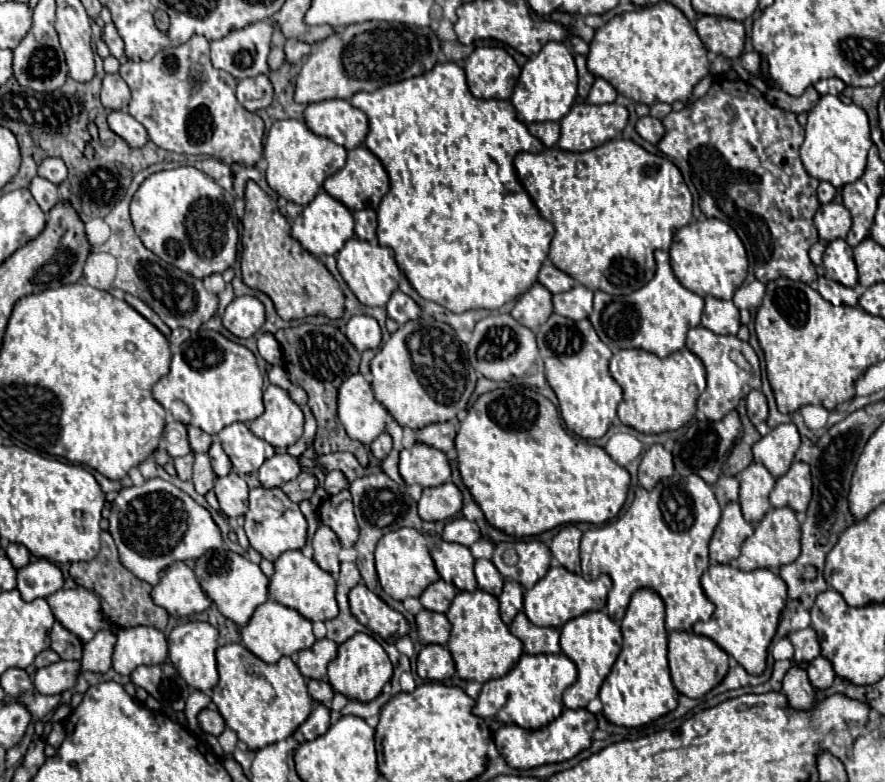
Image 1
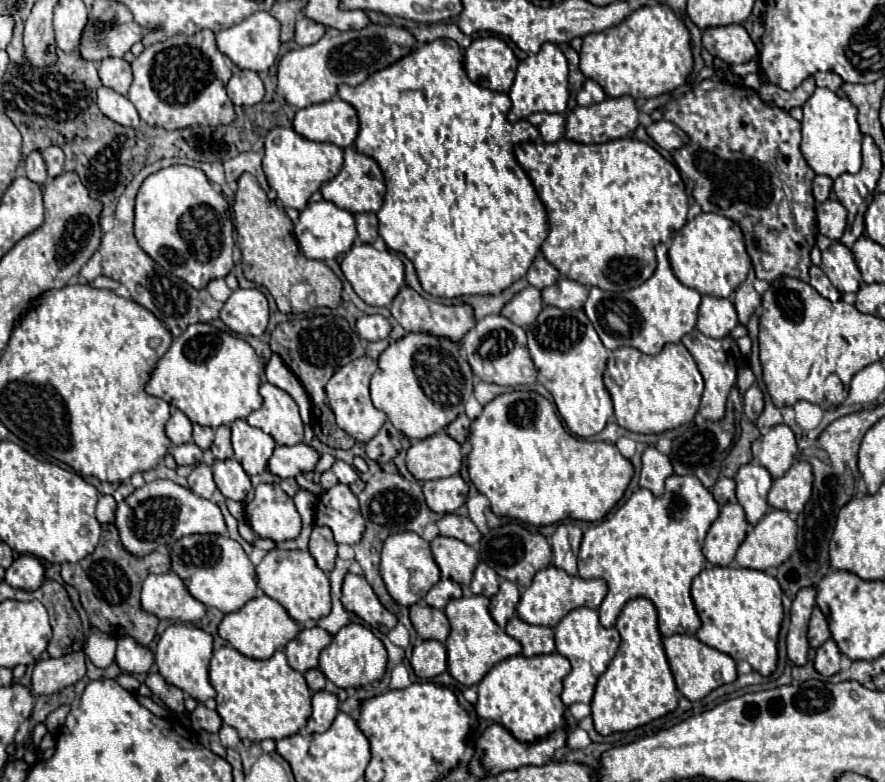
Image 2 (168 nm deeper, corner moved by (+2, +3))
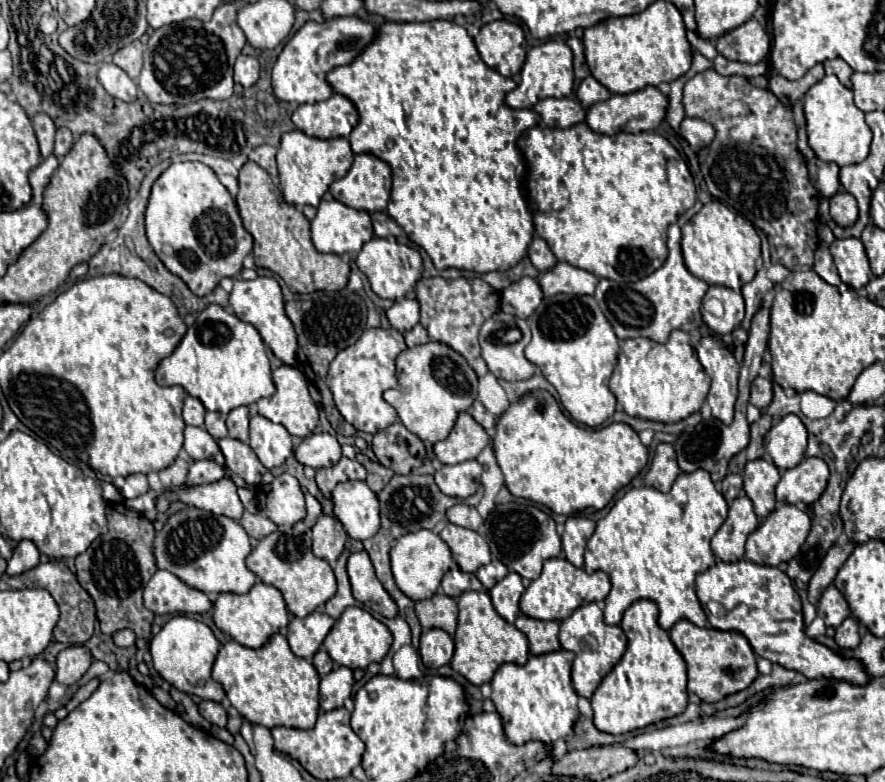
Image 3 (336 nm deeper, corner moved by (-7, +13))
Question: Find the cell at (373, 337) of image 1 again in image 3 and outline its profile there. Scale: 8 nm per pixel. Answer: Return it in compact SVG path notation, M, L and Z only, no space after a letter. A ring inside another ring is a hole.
M405 298L403 302L395 302L387 310L387 318L395 330L401 334L409 332L419 322L419 302L417 298Z

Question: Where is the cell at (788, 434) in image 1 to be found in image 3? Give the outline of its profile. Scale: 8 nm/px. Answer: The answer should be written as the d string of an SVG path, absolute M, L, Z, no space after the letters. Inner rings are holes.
M787 414L765 436L765 450L779 470L789 470L801 462L807 448L807 430L795 414Z

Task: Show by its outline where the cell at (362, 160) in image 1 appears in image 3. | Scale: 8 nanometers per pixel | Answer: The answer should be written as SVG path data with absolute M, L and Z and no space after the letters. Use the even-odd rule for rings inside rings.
M357 154L351 170L333 182L329 192L355 210L385 210L391 194L391 168L373 154Z

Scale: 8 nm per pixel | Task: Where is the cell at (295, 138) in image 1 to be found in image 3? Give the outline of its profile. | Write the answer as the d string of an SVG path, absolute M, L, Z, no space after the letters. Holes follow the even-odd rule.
M299 130L287 132L281 138L281 146L277 150L277 166L279 166L279 178L281 178L281 192L283 200L293 206L319 206L323 194L329 190L329 186L343 178L353 164L353 150L349 146L347 138L333 138L333 140L319 140L309 138Z

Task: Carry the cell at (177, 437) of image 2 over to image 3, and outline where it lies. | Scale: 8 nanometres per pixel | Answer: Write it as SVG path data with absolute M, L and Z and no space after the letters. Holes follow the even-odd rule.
M187 396L185 398L185 406L183 406L185 424L203 426L203 418L205 418L205 406L201 404L201 400L197 400L193 396Z

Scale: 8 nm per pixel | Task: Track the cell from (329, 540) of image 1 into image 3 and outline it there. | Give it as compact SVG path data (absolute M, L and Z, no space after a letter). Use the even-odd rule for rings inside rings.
M321 514L313 524L313 554L327 560L331 566L337 562L339 554L345 550L347 532L335 516Z

